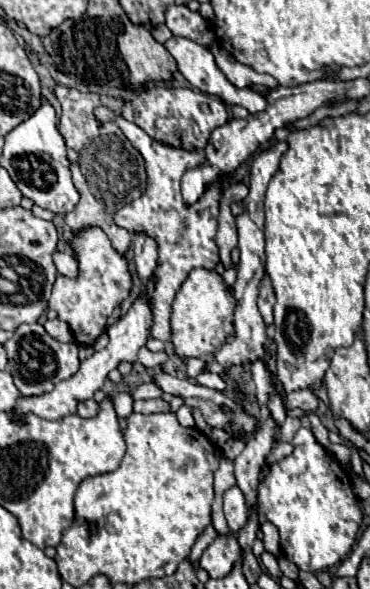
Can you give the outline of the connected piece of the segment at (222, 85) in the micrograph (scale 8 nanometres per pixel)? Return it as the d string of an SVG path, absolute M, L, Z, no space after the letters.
M173 36L173 40L167 40L167 42L165 42L165 48L167 48L167 50L171 52L171 56L177 60L179 72L189 80L189 84L191 84L193 88L201 90L203 94L219 96L225 104L243 106L243 108L247 108L251 114L261 112L261 110L265 108L265 98L263 98L263 96L251 92L251 88L239 90L239 88L235 88L235 86L225 78L225 74L217 68L211 50L207 50L207 48L203 48L203 46L195 44L195 42L191 42L191 40L187 40L187 38L179 38L179 36Z

